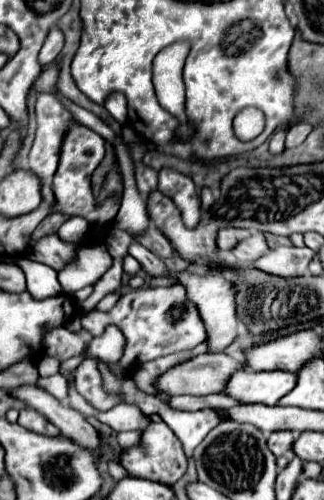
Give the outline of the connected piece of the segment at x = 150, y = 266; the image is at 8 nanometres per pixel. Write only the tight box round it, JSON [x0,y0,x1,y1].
[129,241,167,275]

